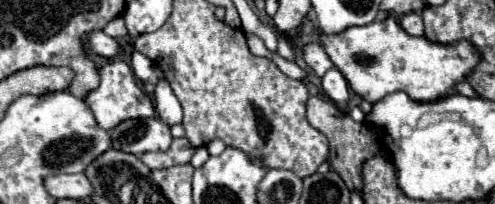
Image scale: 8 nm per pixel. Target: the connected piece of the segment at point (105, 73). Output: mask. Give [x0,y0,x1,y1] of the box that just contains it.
[84,60,154,130]

